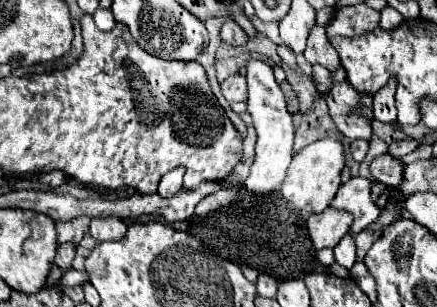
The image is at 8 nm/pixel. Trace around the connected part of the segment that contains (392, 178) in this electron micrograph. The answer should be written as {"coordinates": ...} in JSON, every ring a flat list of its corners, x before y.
{"coordinates":[[390,154,378,156,378,158,372,160,372,164,370,164,372,176,374,176,378,182,386,184,386,186,396,186,396,184,400,184,400,182,402,182,402,170,404,170,404,164,402,164,398,158,390,156]]}

